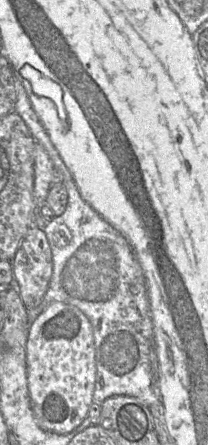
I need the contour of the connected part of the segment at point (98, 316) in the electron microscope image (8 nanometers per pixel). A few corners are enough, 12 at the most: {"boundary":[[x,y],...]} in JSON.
{"boundary":[[80,196],[45,227],[51,303],[94,339],[93,402],[160,400],[147,283],[126,237]]}

